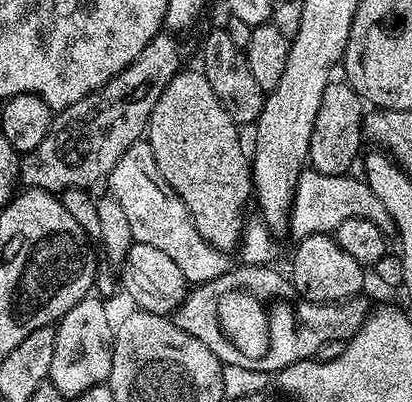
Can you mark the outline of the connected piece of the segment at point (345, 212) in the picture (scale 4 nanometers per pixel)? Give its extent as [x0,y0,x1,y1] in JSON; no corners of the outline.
[290,168,392,239]

